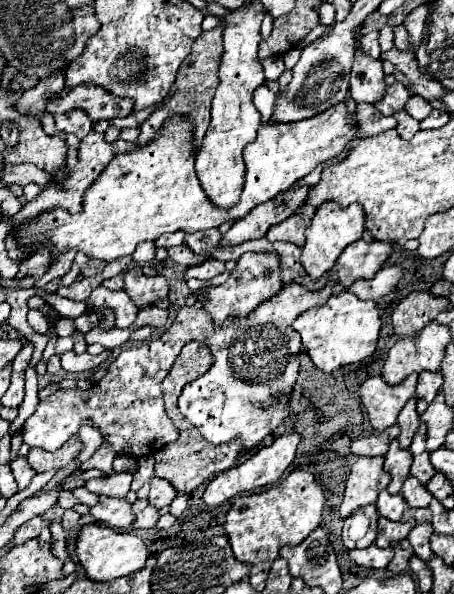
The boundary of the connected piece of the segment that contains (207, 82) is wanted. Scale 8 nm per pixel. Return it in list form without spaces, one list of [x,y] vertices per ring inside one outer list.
[[[222,26],[210,30],[210,32],[204,32],[194,44],[192,44],[192,52],[190,56],[182,62],[180,70],[178,70],[178,76],[176,76],[176,86],[178,86],[178,92],[170,98],[170,102],[162,108],[162,110],[156,110],[144,124],[142,124],[142,130],[140,130],[140,138],[138,142],[146,144],[152,134],[156,134],[162,124],[166,122],[166,118],[170,118],[170,114],[190,114],[192,120],[196,122],[196,130],[194,130],[194,136],[196,136],[196,148],[200,146],[202,138],[204,138],[204,132],[210,124],[210,102],[214,98],[214,92],[216,92],[216,86],[218,86],[218,64],[220,64],[220,58],[222,58]]]

